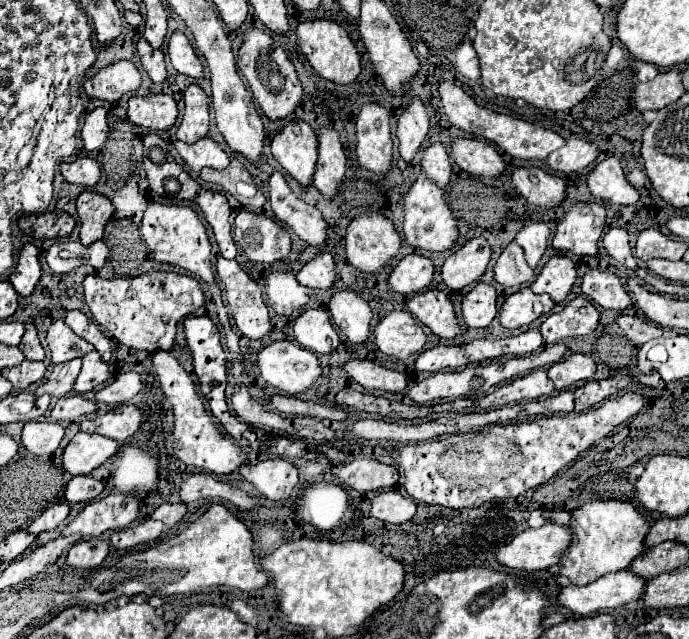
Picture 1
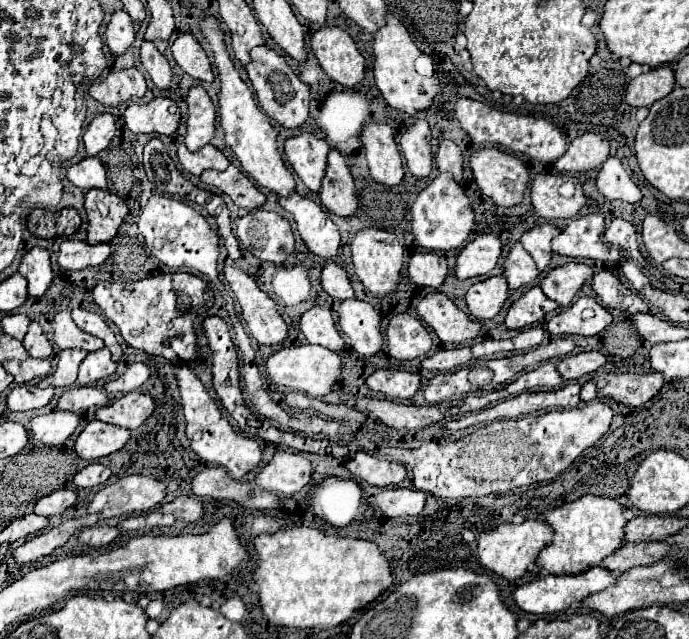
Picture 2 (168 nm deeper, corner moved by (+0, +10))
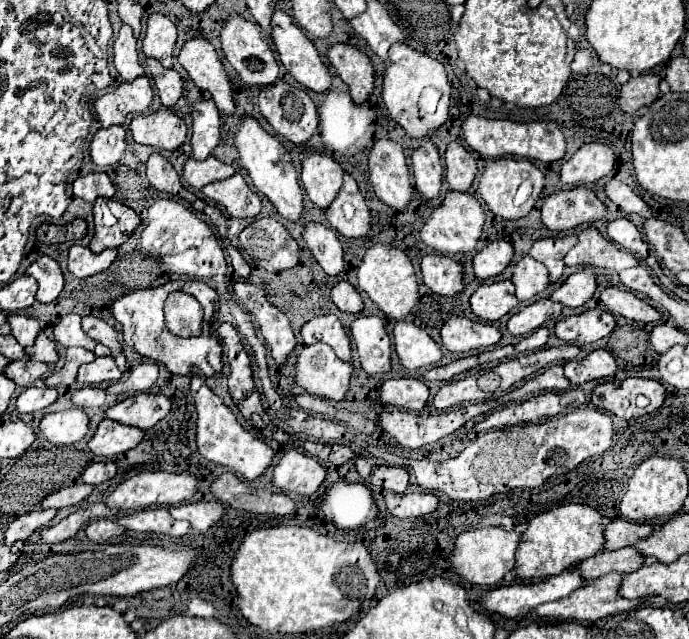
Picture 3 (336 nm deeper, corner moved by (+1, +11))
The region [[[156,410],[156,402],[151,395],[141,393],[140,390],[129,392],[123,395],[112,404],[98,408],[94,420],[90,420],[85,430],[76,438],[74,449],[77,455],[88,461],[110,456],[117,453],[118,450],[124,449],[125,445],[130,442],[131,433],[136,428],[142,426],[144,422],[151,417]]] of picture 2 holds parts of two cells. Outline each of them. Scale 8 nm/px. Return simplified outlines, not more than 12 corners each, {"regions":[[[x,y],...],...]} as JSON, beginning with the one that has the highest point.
{"regions":[[[138,390],[98,408],[95,418],[135,431],[156,410]],[[90,420],[76,438],[77,455],[88,461],[124,449],[132,431]]]}

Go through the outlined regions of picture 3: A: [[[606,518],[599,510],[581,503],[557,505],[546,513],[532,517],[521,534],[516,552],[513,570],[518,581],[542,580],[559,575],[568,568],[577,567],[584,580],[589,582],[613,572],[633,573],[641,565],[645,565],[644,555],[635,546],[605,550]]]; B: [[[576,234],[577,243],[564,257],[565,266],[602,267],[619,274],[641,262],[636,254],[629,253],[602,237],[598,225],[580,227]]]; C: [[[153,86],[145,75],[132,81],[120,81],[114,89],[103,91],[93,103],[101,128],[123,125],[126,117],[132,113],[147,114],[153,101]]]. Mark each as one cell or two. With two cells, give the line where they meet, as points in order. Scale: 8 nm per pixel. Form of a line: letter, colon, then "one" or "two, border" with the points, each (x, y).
A: two, border (604, 550), (585, 558), (577, 566)
B: one
C: one

